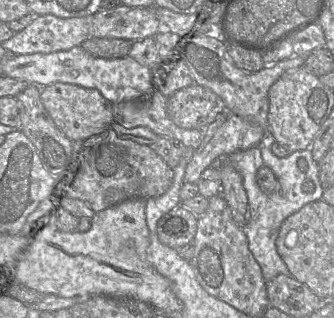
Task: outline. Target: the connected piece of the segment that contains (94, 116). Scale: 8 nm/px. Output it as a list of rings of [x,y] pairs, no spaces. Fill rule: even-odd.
[[[56,82],[42,87],[40,98],[56,126],[70,141],[104,135],[116,123],[113,102],[94,88]]]

